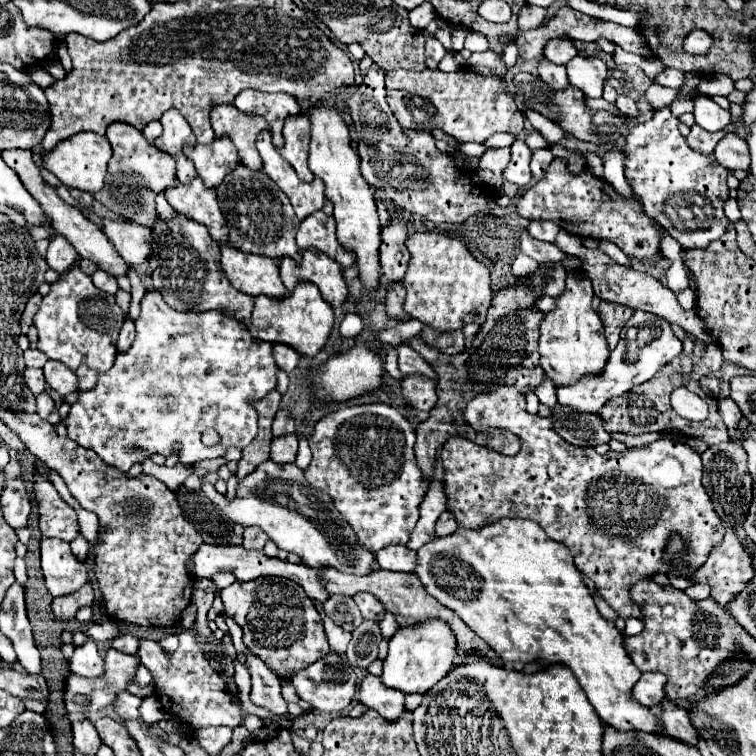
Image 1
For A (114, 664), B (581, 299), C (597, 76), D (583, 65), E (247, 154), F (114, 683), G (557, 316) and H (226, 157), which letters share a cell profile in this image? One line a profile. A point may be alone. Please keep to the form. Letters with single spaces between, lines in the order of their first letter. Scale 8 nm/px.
A F
B G
C D
E
H

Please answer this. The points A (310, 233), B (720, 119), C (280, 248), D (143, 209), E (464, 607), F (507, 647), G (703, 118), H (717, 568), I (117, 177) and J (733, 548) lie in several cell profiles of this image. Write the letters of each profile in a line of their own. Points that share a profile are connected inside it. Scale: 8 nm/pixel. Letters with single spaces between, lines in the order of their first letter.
A
B G
C
D I
E F
H J

